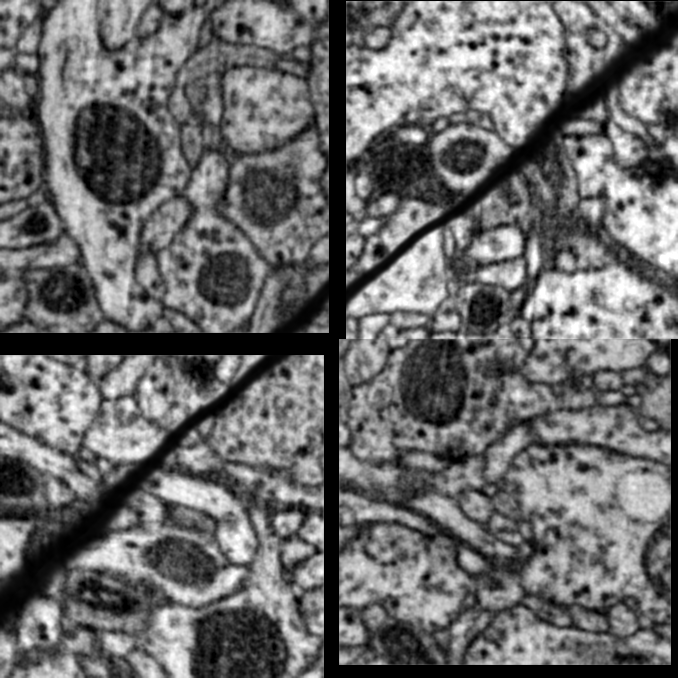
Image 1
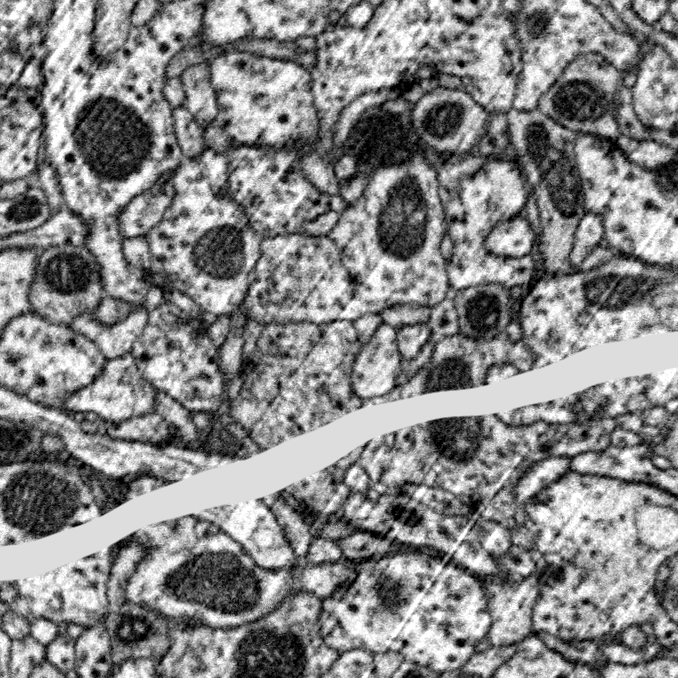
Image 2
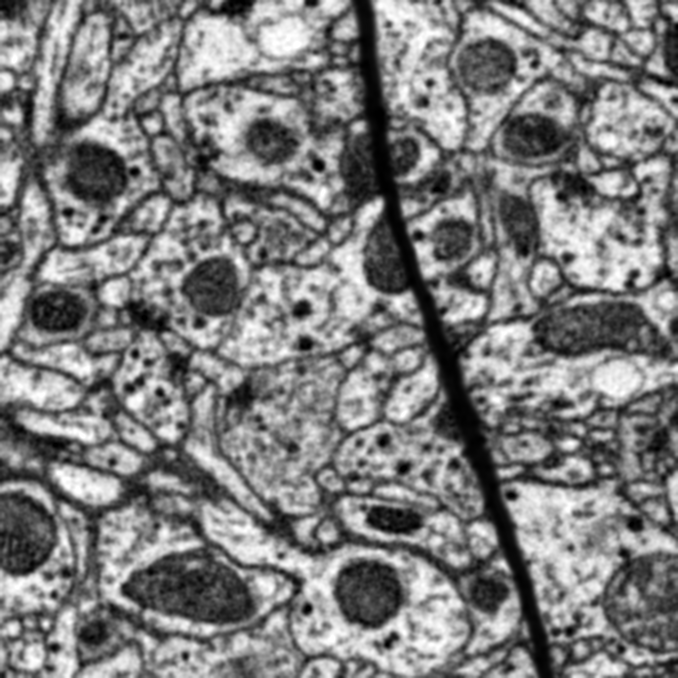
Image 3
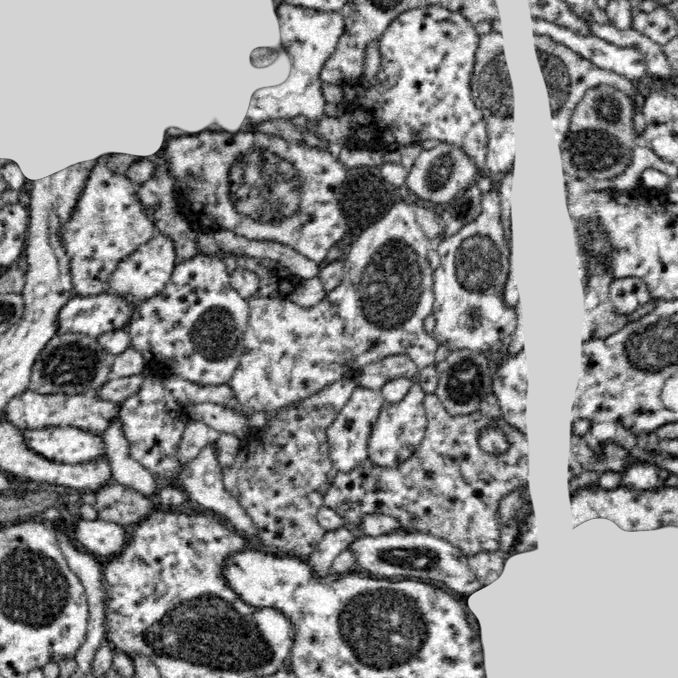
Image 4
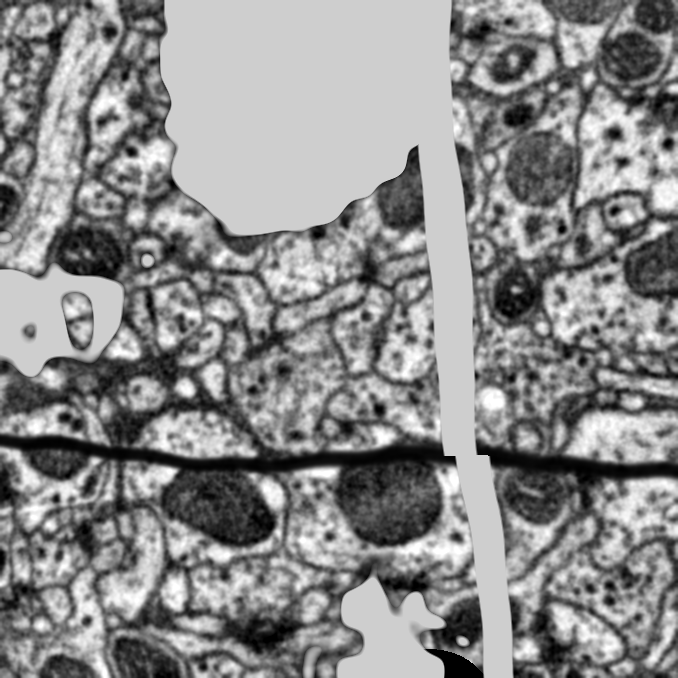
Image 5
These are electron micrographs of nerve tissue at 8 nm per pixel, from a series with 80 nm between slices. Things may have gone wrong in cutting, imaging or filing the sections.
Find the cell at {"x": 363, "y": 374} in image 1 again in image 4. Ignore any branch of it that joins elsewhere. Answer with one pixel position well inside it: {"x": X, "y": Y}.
{"x": 347, "y": 436}

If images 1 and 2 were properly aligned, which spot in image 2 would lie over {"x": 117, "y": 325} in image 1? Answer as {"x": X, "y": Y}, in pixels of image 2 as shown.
{"x": 112, "y": 305}

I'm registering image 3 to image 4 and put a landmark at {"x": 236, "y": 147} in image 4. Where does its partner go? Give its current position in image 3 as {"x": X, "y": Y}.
{"x": 240, "y": 103}

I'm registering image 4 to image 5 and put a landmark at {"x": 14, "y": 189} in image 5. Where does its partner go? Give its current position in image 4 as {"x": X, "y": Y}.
{"x": 9, "y": 307}

